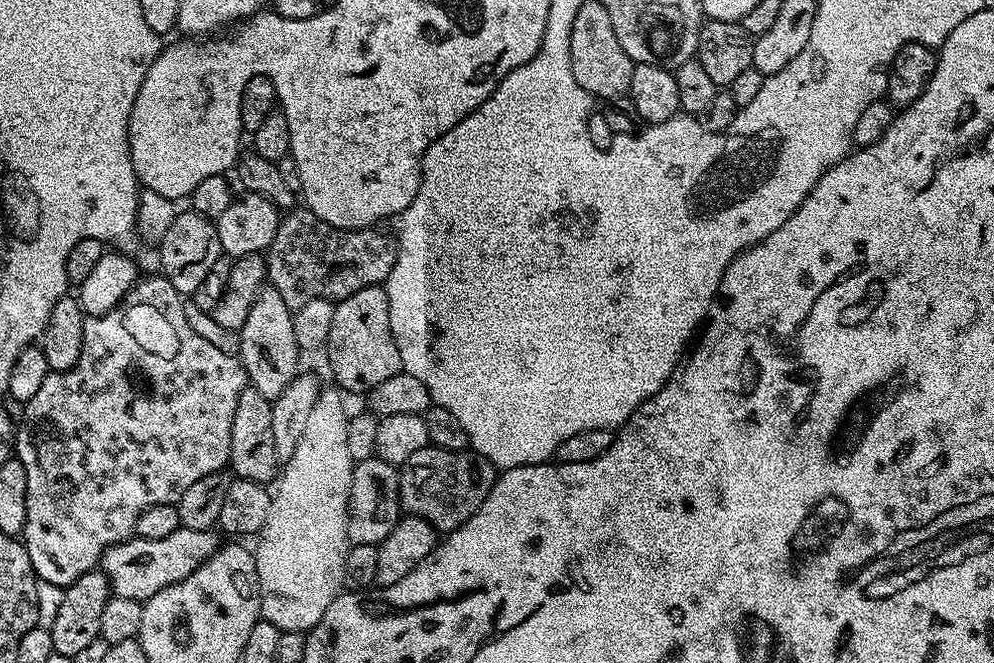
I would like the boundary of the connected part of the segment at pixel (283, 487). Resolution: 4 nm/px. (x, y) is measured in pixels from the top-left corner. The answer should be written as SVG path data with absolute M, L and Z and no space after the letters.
M325 387L318 394L318 402L314 402L306 418L306 427L302 429L302 438L298 438L298 446L294 446L294 454L283 461L282 471L274 484L266 526L262 526L255 541L257 544L254 544L260 615L281 632L311 632L322 614L330 610L330 602L334 602L344 588L346 554L350 547L348 499L354 462L350 458L350 450L346 450L350 412L344 409L345 397L335 387L332 388Z

